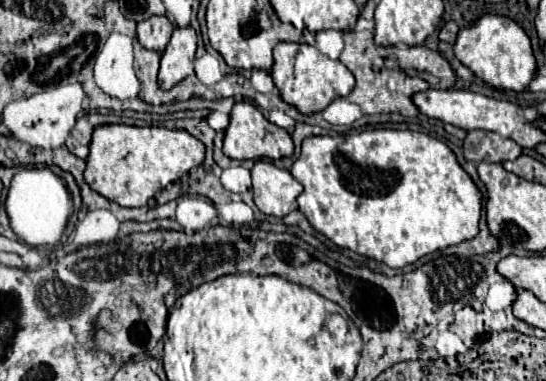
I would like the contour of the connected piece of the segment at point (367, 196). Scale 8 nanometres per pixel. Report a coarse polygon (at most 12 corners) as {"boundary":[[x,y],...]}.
{"boundary":[[410,129],[305,137],[299,211],[389,267],[479,235],[485,195]]}

